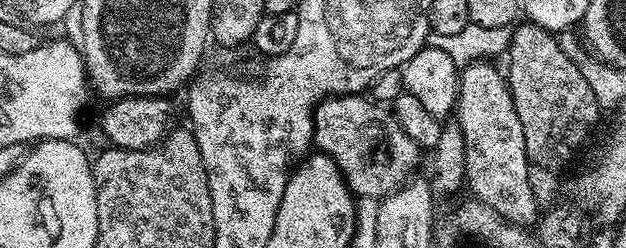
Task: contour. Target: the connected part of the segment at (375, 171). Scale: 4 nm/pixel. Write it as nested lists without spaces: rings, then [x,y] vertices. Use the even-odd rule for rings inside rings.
[[[343,95],[341,97],[328,97],[318,104],[314,111],[314,140],[317,152],[326,153],[337,163],[350,192],[359,198],[373,197],[381,199],[390,193],[401,189],[407,181],[415,176],[414,168],[418,165],[420,146],[415,141],[408,139],[394,118],[393,112],[382,105],[373,105],[366,95]]]

